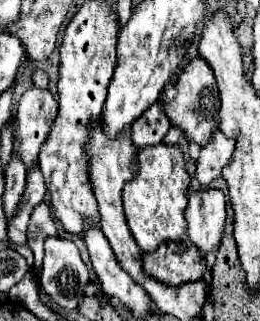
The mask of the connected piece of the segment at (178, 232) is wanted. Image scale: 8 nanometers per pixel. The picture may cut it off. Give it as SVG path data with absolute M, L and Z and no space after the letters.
M156 145L138 149L136 153L136 173L124 185L122 201L126 221L130 231L144 253L152 253L164 241L184 241L186 221L184 209L188 205L186 191L190 187L190 175L186 171L186 161L178 145Z

